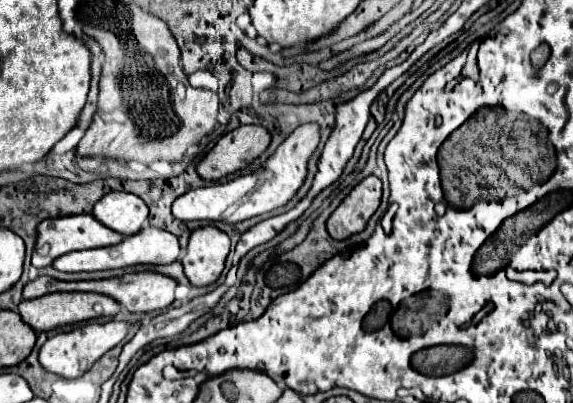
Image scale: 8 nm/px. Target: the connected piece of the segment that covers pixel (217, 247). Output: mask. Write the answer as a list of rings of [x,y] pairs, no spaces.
[[[199,227],[191,233],[183,269],[193,287],[207,287],[215,283],[225,267],[231,241],[227,233],[217,227]]]

